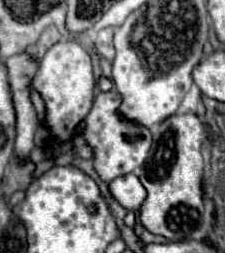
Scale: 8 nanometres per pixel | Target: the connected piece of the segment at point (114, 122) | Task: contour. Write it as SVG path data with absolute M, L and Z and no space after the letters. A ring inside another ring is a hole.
M115 90L97 92L83 128L83 138L87 146L93 150L93 168L99 174L99 178L105 182L111 182L113 178L129 174L133 168L141 166L151 146L149 130L145 130L143 126L129 126L129 122L117 118L119 104L121 104L121 96Z

